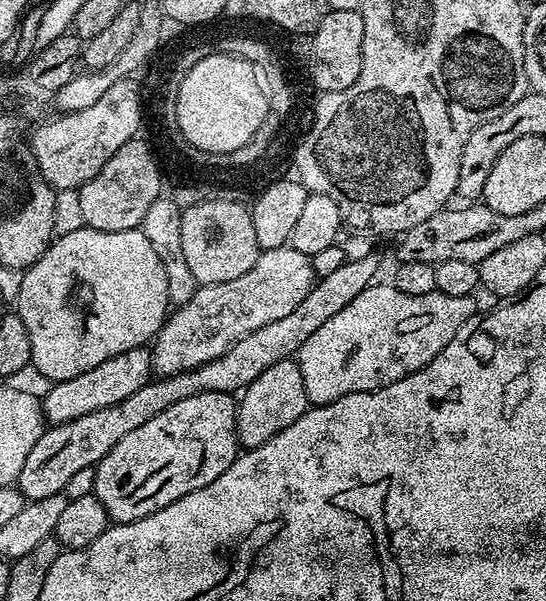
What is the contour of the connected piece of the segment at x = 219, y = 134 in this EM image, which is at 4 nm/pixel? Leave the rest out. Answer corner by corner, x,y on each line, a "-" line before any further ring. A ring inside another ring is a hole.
213,54
196,62
180,82
176,98
176,120
184,138
202,151
222,155
239,150
264,120
267,100
257,85
255,66
239,56

